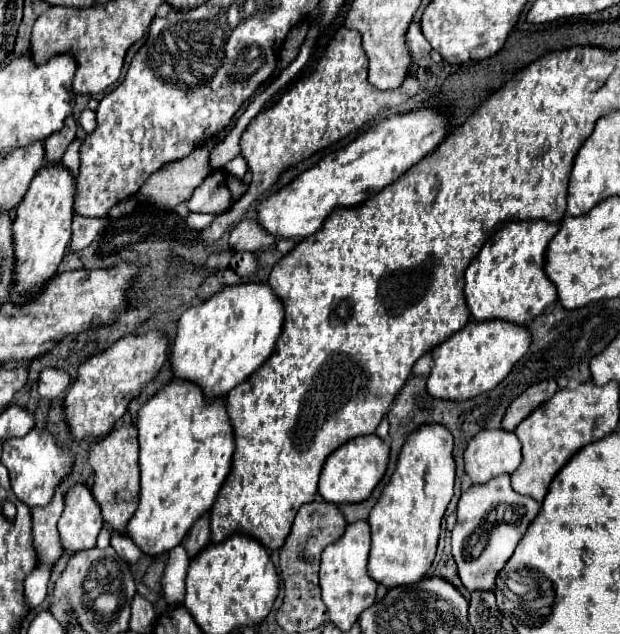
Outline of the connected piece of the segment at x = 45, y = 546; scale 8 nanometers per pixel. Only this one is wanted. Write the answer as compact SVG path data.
M57 490L51 504L43 508L33 508L33 546L37 552L37 558L41 562L57 564L63 550L59 544L59 532L57 532L57 520L63 512L63 496Z

